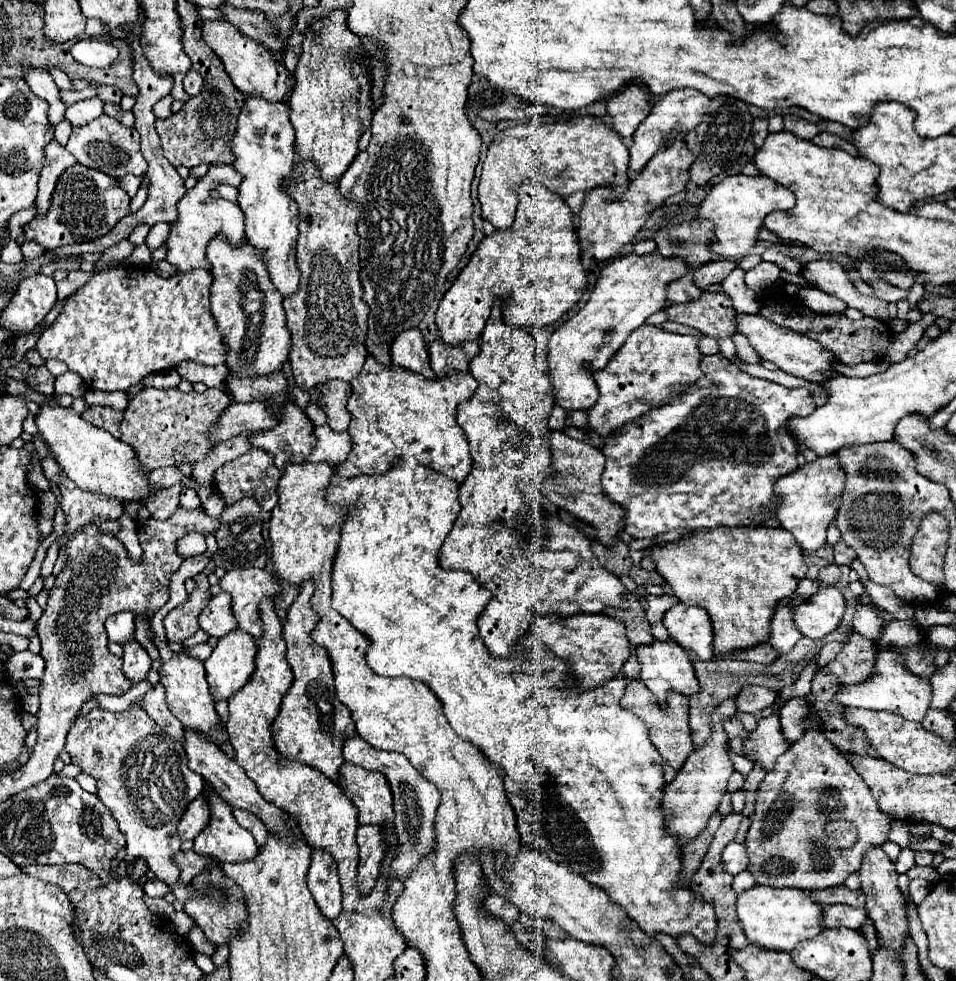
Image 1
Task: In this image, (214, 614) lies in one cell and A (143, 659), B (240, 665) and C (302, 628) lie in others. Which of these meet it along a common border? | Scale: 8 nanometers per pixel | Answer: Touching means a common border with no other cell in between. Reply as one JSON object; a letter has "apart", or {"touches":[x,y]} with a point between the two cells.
{"A":"apart","B":{"touches":[227,633]},"C":"apart"}

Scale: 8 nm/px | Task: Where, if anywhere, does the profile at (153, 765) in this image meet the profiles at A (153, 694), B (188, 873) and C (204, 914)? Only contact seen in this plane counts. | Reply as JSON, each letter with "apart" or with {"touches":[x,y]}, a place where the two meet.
{"A":{"touches":[159,726]},"B":{"touches":[179,867]},"C":{"touches":[195,894]}}

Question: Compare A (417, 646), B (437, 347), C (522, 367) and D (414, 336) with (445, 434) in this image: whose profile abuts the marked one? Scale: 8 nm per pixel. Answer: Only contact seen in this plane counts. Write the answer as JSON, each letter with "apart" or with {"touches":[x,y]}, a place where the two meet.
{"A":{"touches":[392,465]},"B":{"touches":[450,371]},"C":{"touches":[461,427]},"D":{"touches":[412,369]}}

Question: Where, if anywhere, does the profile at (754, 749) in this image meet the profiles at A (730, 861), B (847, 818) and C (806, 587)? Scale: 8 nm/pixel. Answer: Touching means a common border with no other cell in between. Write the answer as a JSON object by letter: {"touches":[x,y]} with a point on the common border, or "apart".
{"A":"apart","B":{"touches":[778,757]},"C":"apart"}

